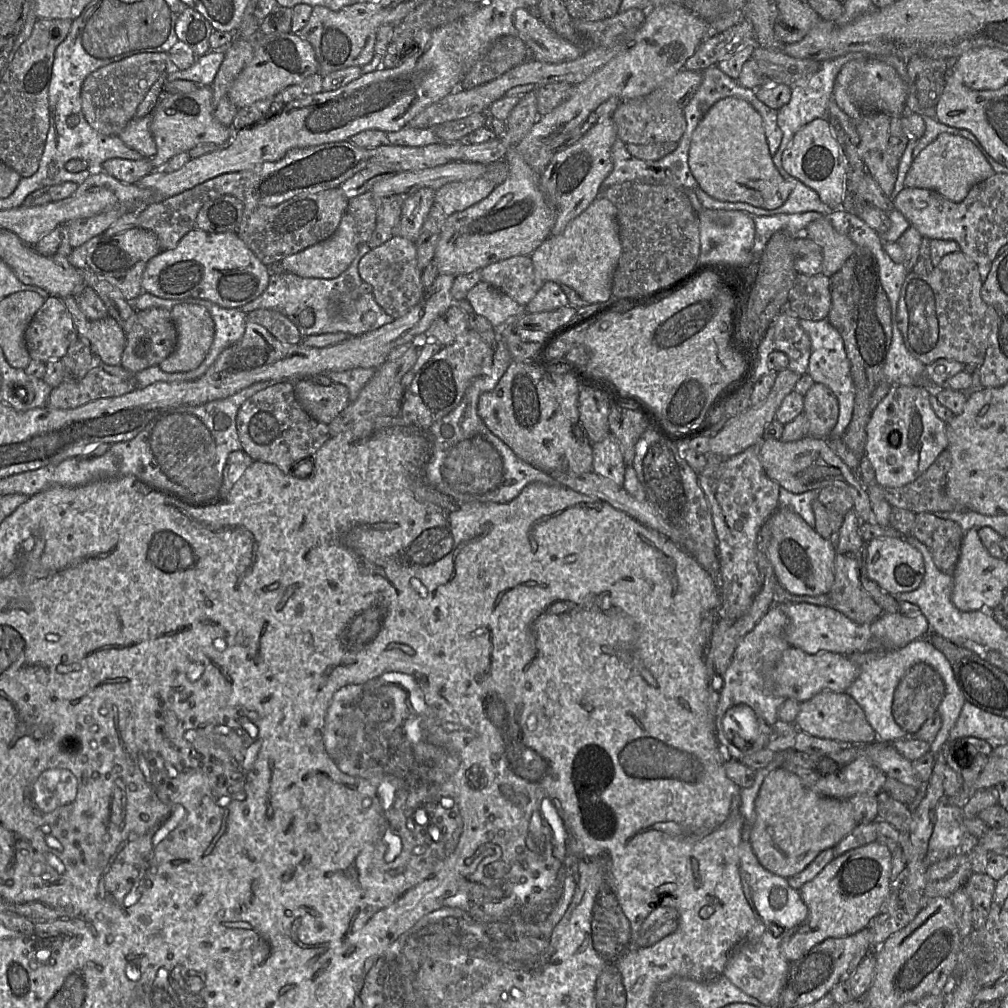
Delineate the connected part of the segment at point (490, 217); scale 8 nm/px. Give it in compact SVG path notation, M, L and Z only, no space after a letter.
M532 90L524 94L512 109L505 121L505 132L499 136L507 148L503 159L509 167L506 180L496 186L492 193L482 201L446 218L433 257L439 274L456 277L481 270L492 263L514 256L530 256L550 236L555 224L556 212L541 190L541 174L535 172L517 150L517 145L529 133L537 119L537 97L535 91Z

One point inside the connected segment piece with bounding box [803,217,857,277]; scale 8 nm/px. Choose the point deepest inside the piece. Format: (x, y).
(836, 248)

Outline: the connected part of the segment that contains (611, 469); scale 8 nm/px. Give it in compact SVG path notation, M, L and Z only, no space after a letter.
M610 434L601 442L592 444L593 471L624 487L625 463L619 444Z

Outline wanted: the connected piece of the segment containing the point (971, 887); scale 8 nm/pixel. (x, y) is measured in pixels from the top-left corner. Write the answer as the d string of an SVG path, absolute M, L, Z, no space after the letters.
M972 873L964 884L964 888L972 901L972 927L979 930L984 927L988 918L996 881L983 873Z

